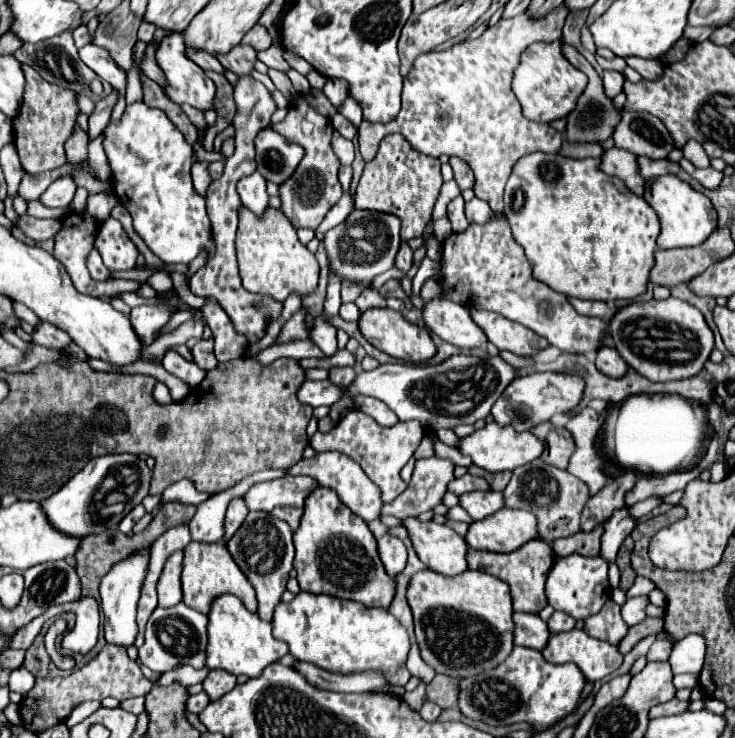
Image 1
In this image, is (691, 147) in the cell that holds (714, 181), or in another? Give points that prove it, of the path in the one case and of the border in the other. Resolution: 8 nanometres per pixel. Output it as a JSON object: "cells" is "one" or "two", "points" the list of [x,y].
{"cells":"two","points":[[684,158],[688,159],[691,163],[693,163],[695,167],[701,169],[706,169],[707,167],[711,166]]}

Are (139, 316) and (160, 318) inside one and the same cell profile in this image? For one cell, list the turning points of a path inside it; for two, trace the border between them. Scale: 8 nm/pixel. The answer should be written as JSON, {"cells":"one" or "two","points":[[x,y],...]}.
{"cells":"one","points":[[150,321]]}

